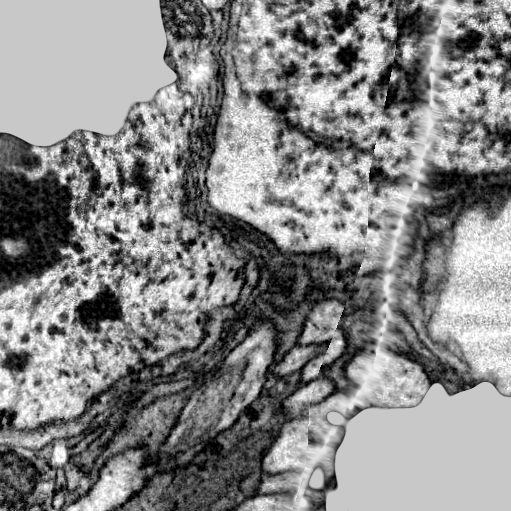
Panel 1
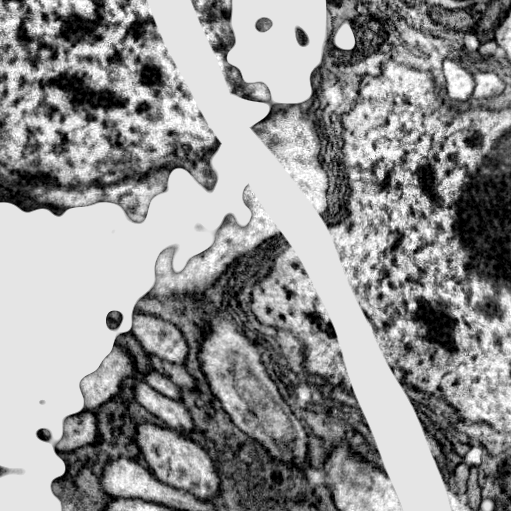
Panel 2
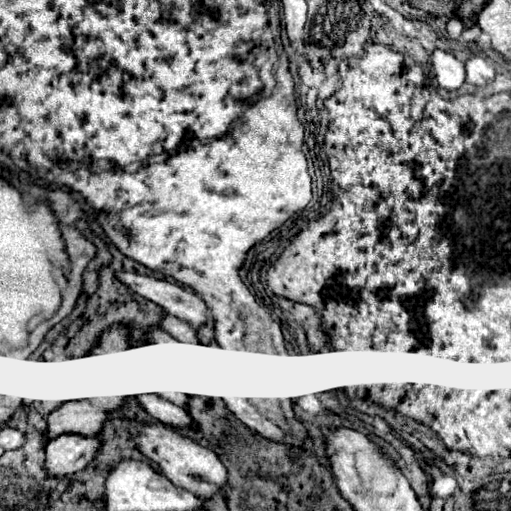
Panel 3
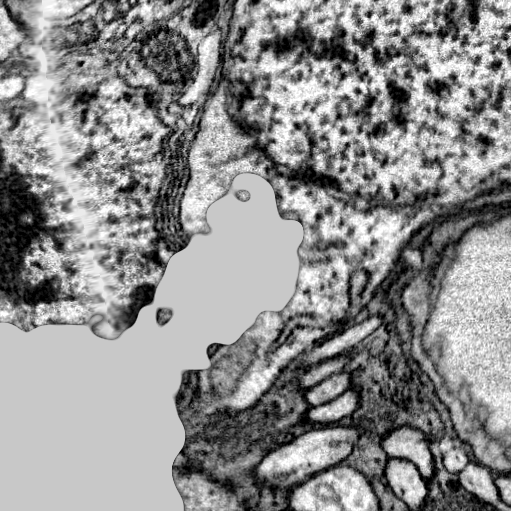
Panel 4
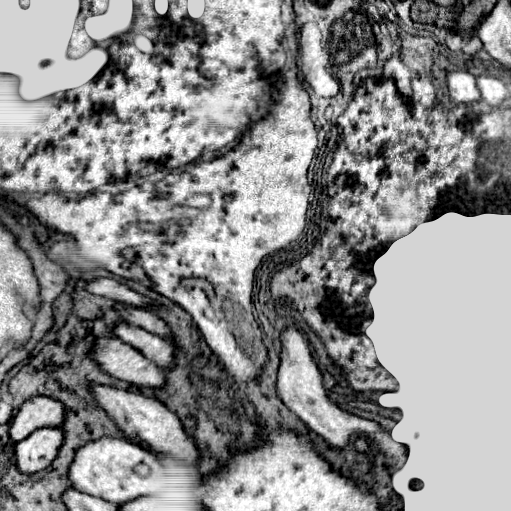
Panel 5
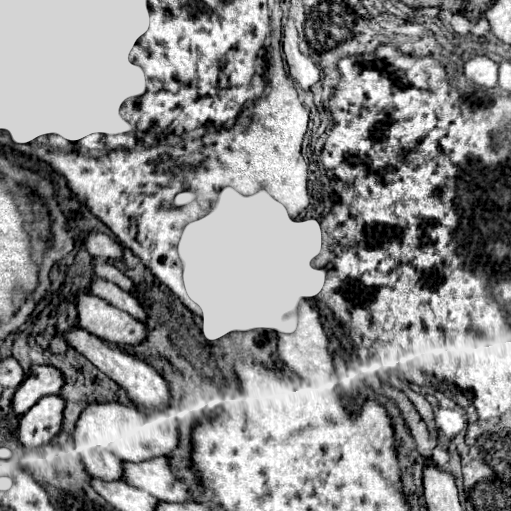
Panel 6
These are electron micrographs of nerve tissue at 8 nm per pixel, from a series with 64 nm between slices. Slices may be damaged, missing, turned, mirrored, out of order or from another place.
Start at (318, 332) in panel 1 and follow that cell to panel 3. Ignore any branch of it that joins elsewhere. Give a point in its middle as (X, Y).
(177, 302)

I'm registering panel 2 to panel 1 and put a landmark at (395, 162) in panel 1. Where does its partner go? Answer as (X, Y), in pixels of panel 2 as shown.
(95, 165)

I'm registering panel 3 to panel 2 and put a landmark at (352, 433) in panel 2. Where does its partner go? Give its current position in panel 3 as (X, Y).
(369, 441)

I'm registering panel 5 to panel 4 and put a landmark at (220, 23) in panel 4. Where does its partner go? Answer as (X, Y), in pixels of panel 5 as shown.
(300, 2)

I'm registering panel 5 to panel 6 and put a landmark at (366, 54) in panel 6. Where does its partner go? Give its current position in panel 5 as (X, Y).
(381, 68)

